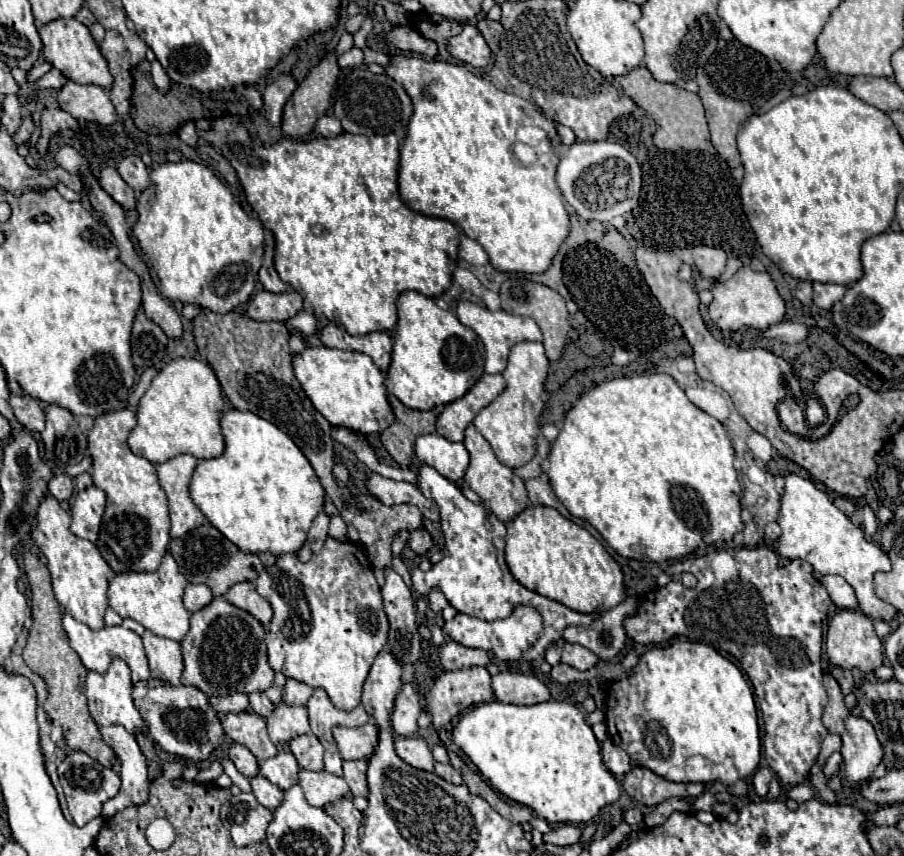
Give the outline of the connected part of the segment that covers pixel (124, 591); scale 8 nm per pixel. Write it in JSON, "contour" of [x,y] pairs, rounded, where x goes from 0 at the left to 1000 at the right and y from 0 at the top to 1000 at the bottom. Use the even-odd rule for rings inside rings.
{"contour":[[[184,647],[177,664],[170,671],[162,671],[162,668],[159,671],[146,671],[146,668],[128,671],[122,678],[119,701],[122,701],[122,710],[128,713],[135,722],[155,727],[162,736],[166,736],[173,743],[201,750],[201,745],[208,738],[208,724],[210,724],[210,715],[201,706],[201,694],[206,685],[208,680],[197,668],[195,657],[190,654],[190,647]]]}

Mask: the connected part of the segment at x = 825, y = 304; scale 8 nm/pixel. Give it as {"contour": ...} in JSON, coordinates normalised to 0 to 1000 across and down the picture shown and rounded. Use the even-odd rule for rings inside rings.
{"contour":[[[900,332],[900,355],[905,360],[918,362],[927,350],[931,350],[936,343],[936,334],[929,332]]]}

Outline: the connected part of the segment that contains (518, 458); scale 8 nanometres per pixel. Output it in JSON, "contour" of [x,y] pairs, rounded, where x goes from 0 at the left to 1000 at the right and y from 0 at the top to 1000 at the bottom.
{"contour":[[[575,400],[566,407],[562,428],[558,432],[560,456],[540,472],[527,488],[527,502],[542,516],[549,535],[562,547],[575,547],[593,530],[593,509],[597,505],[597,484],[602,479],[602,446],[606,437],[606,418],[597,400]]]}

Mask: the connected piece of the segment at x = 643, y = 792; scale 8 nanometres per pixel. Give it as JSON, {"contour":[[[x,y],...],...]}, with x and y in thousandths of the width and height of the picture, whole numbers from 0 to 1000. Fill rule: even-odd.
{"contour":[[[699,897],[690,914],[688,914],[692,928],[697,928],[706,939],[712,939],[717,944],[728,942],[730,937],[739,932],[761,932],[768,935],[781,923],[781,916],[748,916],[739,914],[730,907],[726,907],[717,897]]]}

